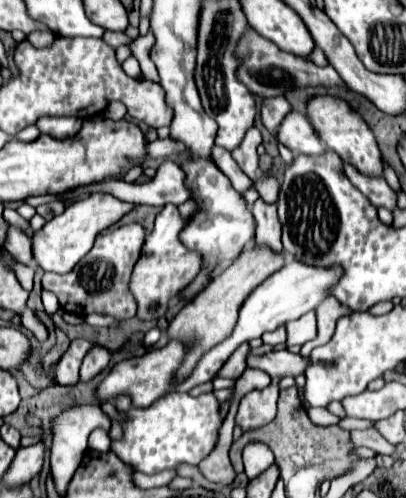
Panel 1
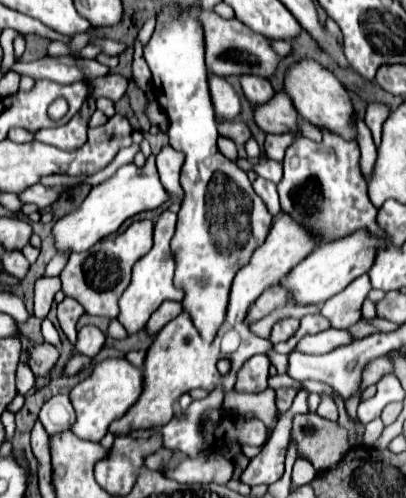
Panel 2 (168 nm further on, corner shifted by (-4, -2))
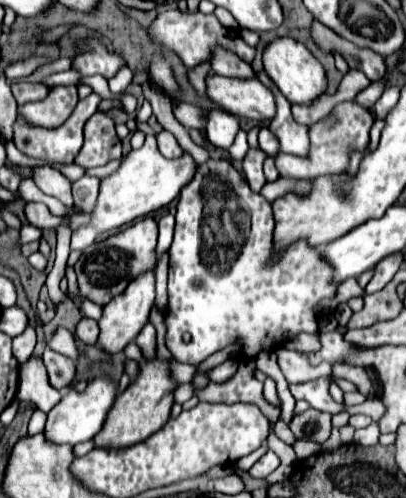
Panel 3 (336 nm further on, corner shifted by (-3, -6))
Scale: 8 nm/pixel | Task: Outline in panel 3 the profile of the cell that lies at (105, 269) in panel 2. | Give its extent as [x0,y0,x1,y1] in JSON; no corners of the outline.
[75,217,157,307]

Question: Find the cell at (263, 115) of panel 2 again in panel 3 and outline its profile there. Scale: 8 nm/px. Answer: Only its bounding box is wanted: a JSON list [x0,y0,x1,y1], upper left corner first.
[207,75,275,123]

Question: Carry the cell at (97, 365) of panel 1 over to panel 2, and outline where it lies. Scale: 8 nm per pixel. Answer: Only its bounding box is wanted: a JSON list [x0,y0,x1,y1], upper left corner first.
[76,325,106,357]

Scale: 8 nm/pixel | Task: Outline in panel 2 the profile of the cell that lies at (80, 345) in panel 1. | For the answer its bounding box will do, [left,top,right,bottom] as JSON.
[58,297,84,348]

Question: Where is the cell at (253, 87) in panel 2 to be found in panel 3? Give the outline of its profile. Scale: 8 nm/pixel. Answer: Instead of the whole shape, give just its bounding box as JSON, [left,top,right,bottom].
[211,51,255,79]

